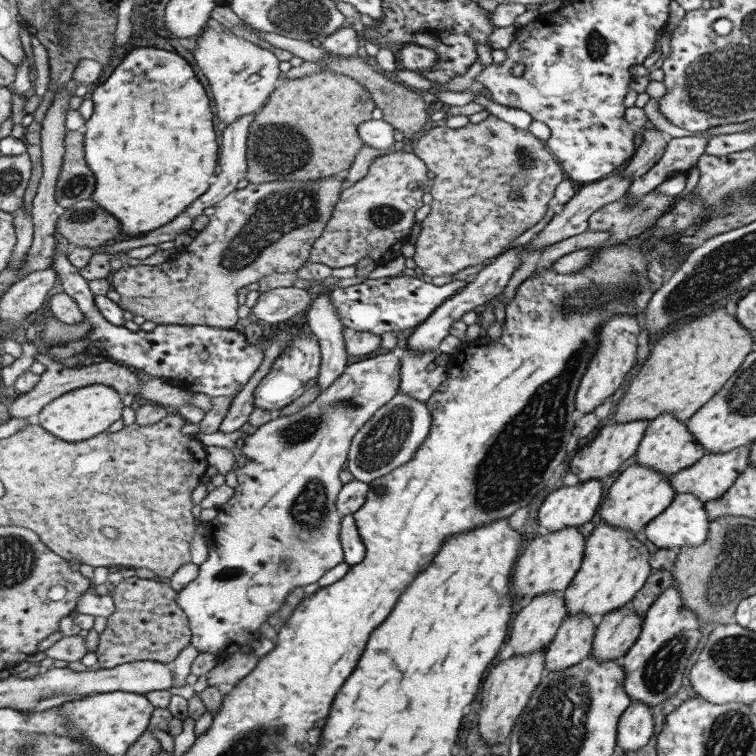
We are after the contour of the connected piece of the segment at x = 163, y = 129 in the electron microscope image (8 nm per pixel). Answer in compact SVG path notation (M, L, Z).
M135 47L126 52L121 62L115 66L106 80L91 92L90 101L92 102L92 111L89 118L84 121L84 131L82 132L84 159L89 170L93 173L95 181L89 200L95 202L99 208L105 209L107 214L111 214L119 222L121 234L124 232L130 239L165 226L167 222L173 221L183 213L195 198L201 197L205 191L210 189L218 159L217 142L215 142L217 130L213 126L213 112L211 112L211 106L209 106L209 98L205 95L205 90L201 83L197 81L191 65L185 62L183 57L161 48Z

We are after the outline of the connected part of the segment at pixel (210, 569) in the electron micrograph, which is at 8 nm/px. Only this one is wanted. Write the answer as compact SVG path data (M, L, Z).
M397 351L381 353L375 357L353 362L344 368L337 378L329 386L326 386L312 401L299 411L287 416L273 416L267 422L261 423L253 433L247 434L243 439L243 446L240 448L241 454L245 456L245 464L235 470L237 486L233 488L233 496L222 505L216 506L215 517L209 520L205 530L205 543L207 547L207 558L198 565L197 576L180 588L176 593L177 606L187 617L190 630L190 644L200 652L214 654L218 660L229 658L235 652L251 653L250 642L260 637L259 626L266 621L266 618L273 614L283 604L285 596L292 588L303 588L306 584L313 584L321 578L327 570L343 563L342 546L339 542L338 528L342 514L336 509L334 501L341 488L338 473L344 467L346 456L352 436L371 418L371 415L381 408L397 391L399 384L400 357Z

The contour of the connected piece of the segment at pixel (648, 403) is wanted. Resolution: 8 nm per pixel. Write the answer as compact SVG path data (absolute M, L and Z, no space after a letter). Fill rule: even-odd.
M719 307L711 309L709 314L675 324L671 332L650 346L639 372L616 402L611 422L613 419L616 423L650 421L664 412L672 414L679 422L687 421L724 385L754 349L753 335L735 320L724 307Z

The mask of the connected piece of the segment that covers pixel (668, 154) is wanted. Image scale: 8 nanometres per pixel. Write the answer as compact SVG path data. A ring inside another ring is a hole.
M693 135L680 138L667 138L663 154L659 160L639 178L631 181L626 192L625 206L631 206L639 198L643 198L647 191L657 188L663 182L666 174L675 169L689 170L701 153L709 137Z

